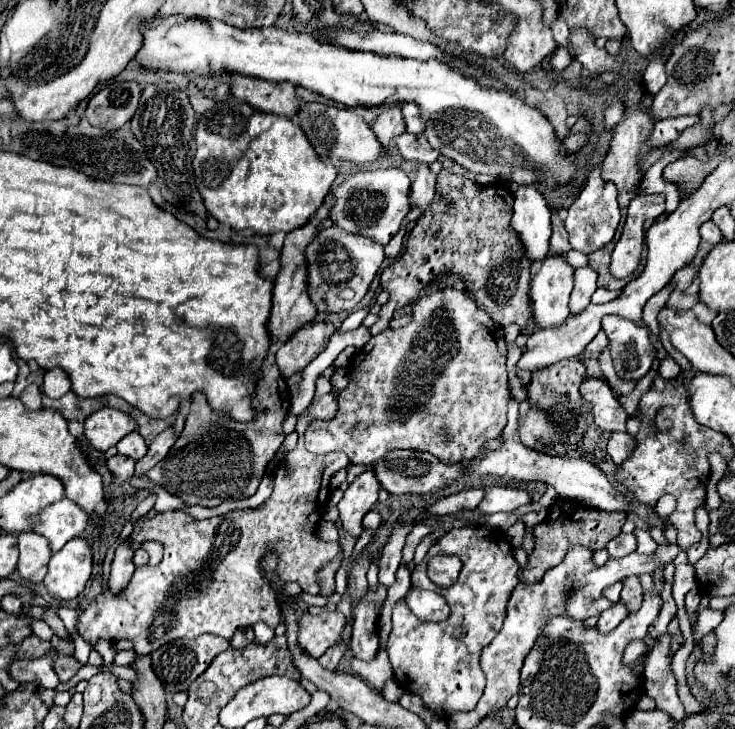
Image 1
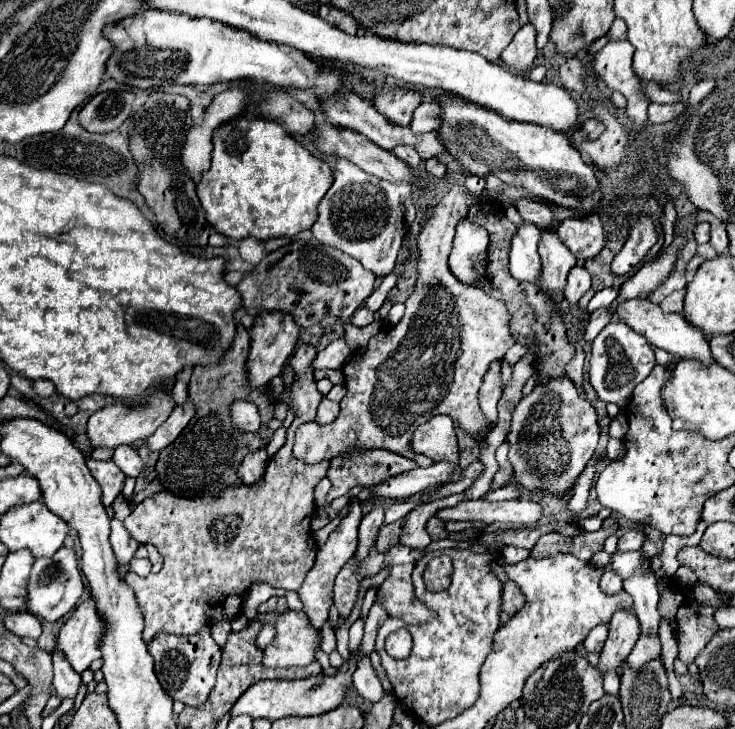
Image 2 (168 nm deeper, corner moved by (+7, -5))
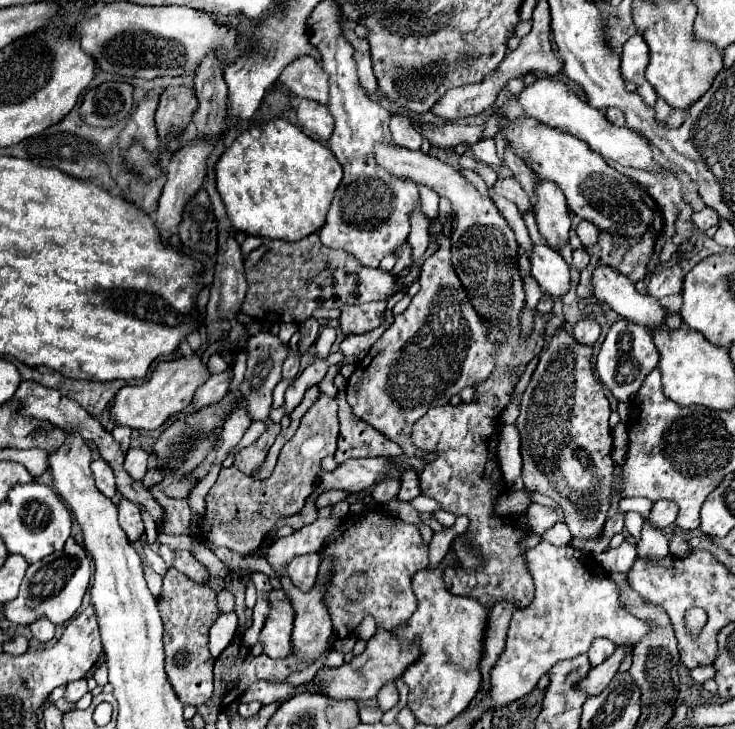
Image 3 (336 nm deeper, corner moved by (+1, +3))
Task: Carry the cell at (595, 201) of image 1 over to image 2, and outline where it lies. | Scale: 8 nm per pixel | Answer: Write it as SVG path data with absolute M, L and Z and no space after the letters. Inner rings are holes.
M596 214L564 220L558 226L558 234L578 260L594 258L606 242L602 222Z

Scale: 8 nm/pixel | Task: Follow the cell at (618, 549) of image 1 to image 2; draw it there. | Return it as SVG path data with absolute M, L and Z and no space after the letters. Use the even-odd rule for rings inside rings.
M632 528L632 530L628 530L628 532L620 538L620 542L618 542L618 552L640 550L642 544L644 544L644 540L646 540L644 530L636 530L636 528Z

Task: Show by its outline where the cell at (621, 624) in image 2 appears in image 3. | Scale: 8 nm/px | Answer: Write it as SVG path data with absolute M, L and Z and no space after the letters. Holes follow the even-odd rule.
M630 642L620 644L620 646L614 650L614 654L612 654L610 658L606 658L602 664L590 668L586 680L584 680L580 686L582 686L590 696L592 696L592 694L600 694L600 692L610 684L610 680L612 680L614 674L618 672L620 662L624 660L626 652L632 650L632 646L634 646L634 644L630 644Z

